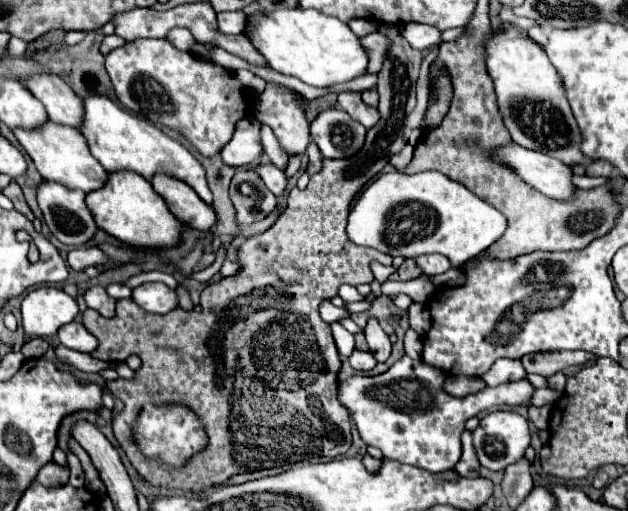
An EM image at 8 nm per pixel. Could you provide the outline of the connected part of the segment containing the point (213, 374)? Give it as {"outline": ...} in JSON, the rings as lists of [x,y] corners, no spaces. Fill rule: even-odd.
{"outline":[[[377,23],[377,31],[383,33],[389,41],[391,41],[391,47],[383,59],[383,67],[379,71],[379,81],[377,81],[377,89],[379,89],[379,111],[381,111],[381,121],[367,131],[367,139],[365,139],[365,145],[363,145],[363,151],[359,151],[359,155],[351,157],[351,159],[343,159],[343,161],[337,161],[337,159],[325,159],[323,161],[323,169],[309,179],[309,185],[303,190],[298,187],[293,188],[287,199],[287,209],[283,211],[283,215],[277,219],[277,223],[267,229],[265,233],[261,235],[255,235],[255,237],[249,237],[239,249],[237,249],[237,263],[239,263],[239,271],[231,277],[225,277],[221,279],[219,283],[211,283],[205,287],[203,295],[201,295],[201,313],[187,313],[183,311],[181,307],[177,307],[173,313],[169,311],[167,315],[155,315],[155,313],[147,313],[143,311],[133,299],[121,299],[117,301],[117,315],[113,319],[107,319],[103,315],[99,315],[97,311],[93,309],[87,309],[83,313],[83,325],[87,327],[89,333],[93,333],[97,339],[99,339],[99,347],[91,353],[93,357],[97,359],[103,359],[103,361],[125,361],[129,355],[139,355],[143,365],[141,369],[137,371],[137,379],[135,381],[127,381],[127,379],[117,379],[117,381],[109,381],[107,383],[107,389],[113,393],[113,397],[121,399],[125,403],[123,411],[113,419],[113,433],[115,433],[115,439],[117,443],[121,445],[121,449],[125,451],[127,459],[131,461],[131,465],[137,469],[137,473],[147,479],[151,485],[155,487],[165,487],[165,489],[181,489],[181,491],[193,491],[193,493],[199,493],[201,489],[205,487],[213,487],[213,485],[219,485],[219,483],[225,483],[231,475],[237,475],[237,473],[245,473],[245,471],[257,471],[257,469],[269,469],[269,467],[279,467],[279,465],[289,465],[289,463],[297,463],[297,461],[305,461],[305,459],[311,459],[311,457],[339,457],[339,455],[345,455],[351,447],[351,417],[349,417],[349,411],[341,405],[341,401],[337,399],[337,375],[341,371],[341,359],[339,359],[339,351],[335,347],[335,339],[333,339],[333,333],[331,333],[331,327],[329,323],[325,323],[319,315],[319,305],[321,301],[325,299],[333,299],[337,295],[337,289],[341,283],[349,283],[349,285],[363,285],[363,283],[371,283],[373,281],[373,273],[369,269],[369,263],[371,261],[379,261],[383,265],[391,265],[391,255],[387,253],[379,253],[375,249],[369,249],[369,247],[359,247],[355,243],[349,241],[347,233],[345,233],[345,227],[347,227],[347,217],[349,217],[349,211],[351,211],[351,203],[355,199],[355,195],[373,179],[377,177],[383,167],[389,163],[389,157],[397,151],[403,149],[403,127],[405,127],[405,121],[407,121],[407,115],[415,109],[415,81],[419,77],[419,67],[421,67],[421,51],[413,49],[401,35],[399,31],[399,25],[391,25],[391,23]],[[163,403],[169,403],[169,405],[185,405],[189,407],[191,411],[195,411],[195,415],[201,419],[203,423],[203,429],[205,429],[205,435],[207,435],[207,447],[199,453],[195,453],[193,457],[189,457],[183,467],[167,467],[167,465],[159,465],[157,461],[145,457],[141,451],[139,451],[139,445],[133,437],[133,421],[137,419],[139,411],[143,411],[145,405],[163,405]]]}

